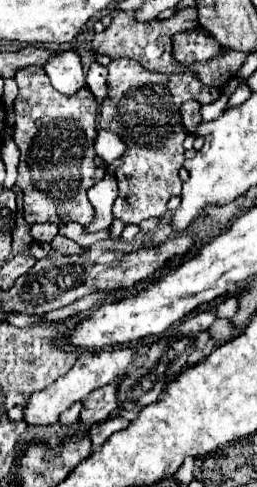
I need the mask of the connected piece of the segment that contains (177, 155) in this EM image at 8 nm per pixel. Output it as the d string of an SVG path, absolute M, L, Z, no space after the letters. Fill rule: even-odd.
M114 59L108 65L108 97L102 99L100 107L100 127L106 131L116 133L126 143L126 153L120 157L120 165L116 167L116 181L118 181L118 199L114 201L112 215L114 219L120 219L124 225L138 225L140 221L148 217L164 215L166 203L172 195L180 195L182 181L178 177L178 171L184 163L184 139L186 129L182 125L180 117L180 105L188 99L196 99L200 103L212 103L218 99L220 89L206 87L194 73L180 73L180 75L164 75L164 73L150 73L144 71L140 63L134 63L134 59Z

